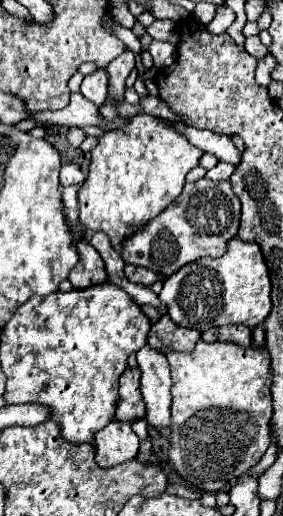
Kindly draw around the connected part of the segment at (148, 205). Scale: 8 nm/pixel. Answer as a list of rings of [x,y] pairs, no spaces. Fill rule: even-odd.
[[[150,114],[128,118],[122,128],[104,132],[90,150],[90,170],[78,190],[80,222],[90,232],[102,230],[108,234],[110,244],[120,252],[126,236],[158,216],[180,196],[184,176],[198,166],[202,154],[202,150],[162,118]]]

